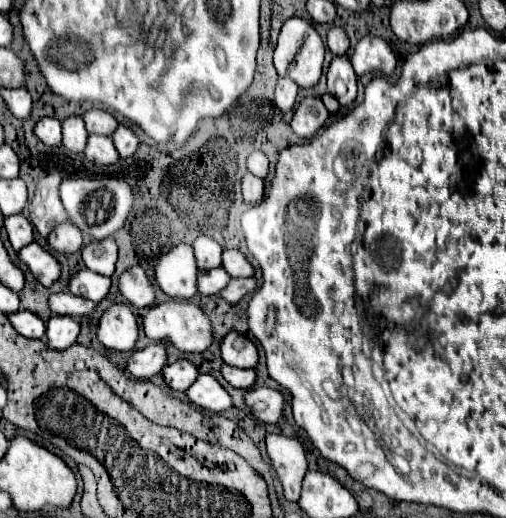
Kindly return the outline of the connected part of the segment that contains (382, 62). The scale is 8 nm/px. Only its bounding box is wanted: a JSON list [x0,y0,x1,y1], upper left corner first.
[351,37,397,75]

